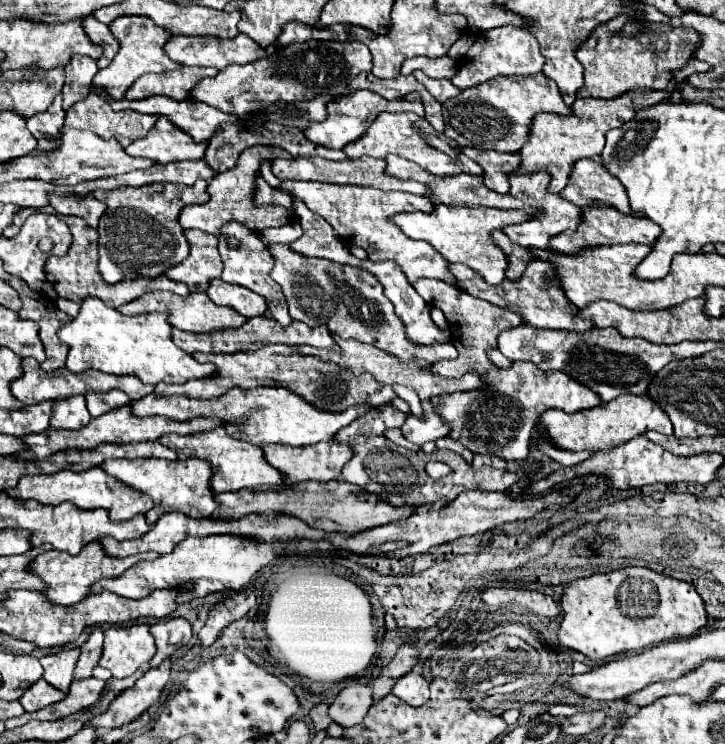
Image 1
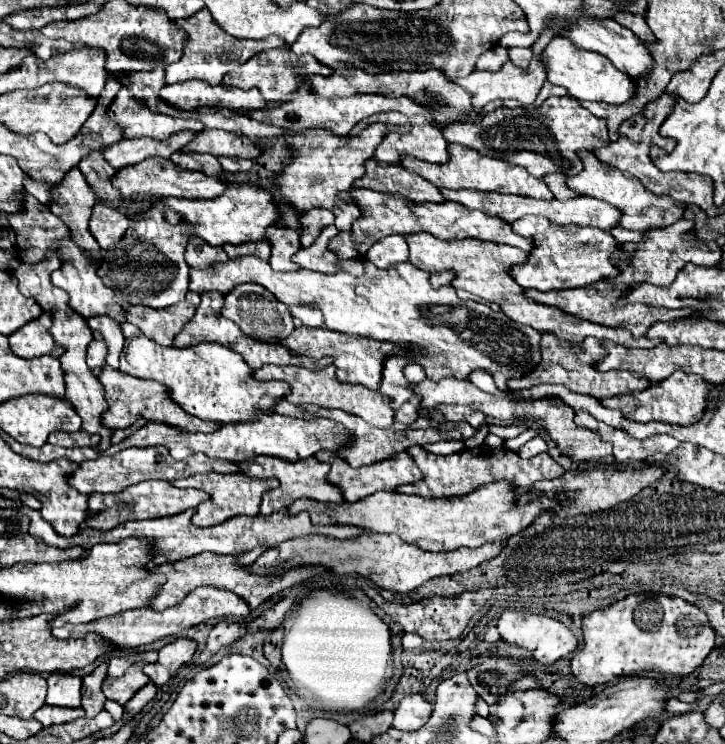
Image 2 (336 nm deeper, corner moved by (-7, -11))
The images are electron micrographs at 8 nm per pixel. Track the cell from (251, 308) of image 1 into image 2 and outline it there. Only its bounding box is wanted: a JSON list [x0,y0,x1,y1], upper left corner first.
[223,285,293,343]

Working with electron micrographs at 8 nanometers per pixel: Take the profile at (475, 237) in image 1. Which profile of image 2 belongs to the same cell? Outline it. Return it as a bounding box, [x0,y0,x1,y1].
[509,217,621,291]

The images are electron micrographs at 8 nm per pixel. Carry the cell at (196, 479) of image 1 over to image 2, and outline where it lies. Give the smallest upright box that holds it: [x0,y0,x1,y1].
[171,473,279,527]

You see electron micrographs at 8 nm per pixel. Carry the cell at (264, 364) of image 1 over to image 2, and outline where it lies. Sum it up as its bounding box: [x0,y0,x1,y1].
[257,365,393,427]

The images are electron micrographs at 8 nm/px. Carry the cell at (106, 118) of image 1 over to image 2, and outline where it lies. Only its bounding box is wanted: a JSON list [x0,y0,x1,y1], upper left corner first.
[107,89,203,139]

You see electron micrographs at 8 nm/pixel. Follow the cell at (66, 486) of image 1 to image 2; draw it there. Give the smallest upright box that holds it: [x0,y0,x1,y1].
[87,481,207,531]

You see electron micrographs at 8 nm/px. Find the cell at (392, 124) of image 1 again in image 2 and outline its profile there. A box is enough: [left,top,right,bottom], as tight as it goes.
[401,145,553,201]

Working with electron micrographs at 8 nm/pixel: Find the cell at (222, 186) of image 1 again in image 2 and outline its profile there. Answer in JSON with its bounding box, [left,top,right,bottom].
[275,123,391,231]

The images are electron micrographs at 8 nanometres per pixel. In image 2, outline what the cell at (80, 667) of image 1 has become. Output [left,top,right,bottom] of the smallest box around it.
[83,663,107,717]

